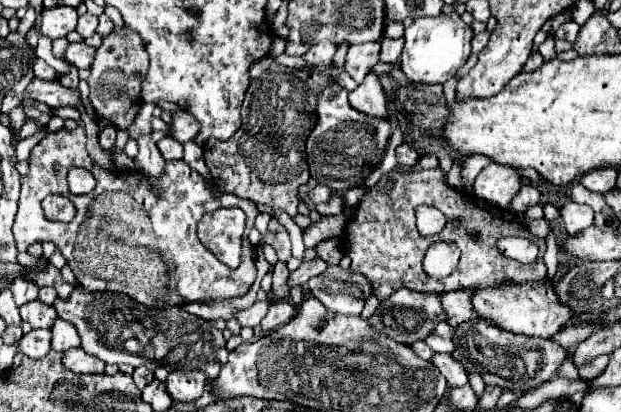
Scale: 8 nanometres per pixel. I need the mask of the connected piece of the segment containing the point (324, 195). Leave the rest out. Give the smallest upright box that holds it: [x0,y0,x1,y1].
[310,184,332,204]

